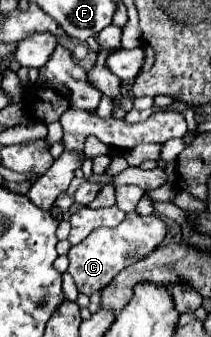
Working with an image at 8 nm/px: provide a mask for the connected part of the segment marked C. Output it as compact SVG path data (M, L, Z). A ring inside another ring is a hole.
M135 212L127 214L125 220L115 228L99 228L93 230L81 244L71 246L69 258L69 274L73 276L77 290L81 294L91 296L105 288L125 266L145 258L151 250L155 250L167 234L167 226L161 218L155 216L139 216Z

